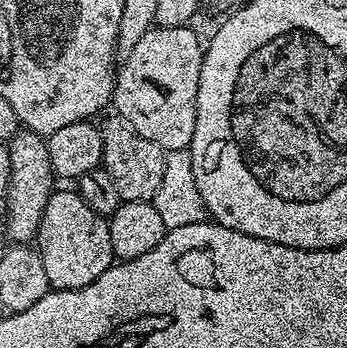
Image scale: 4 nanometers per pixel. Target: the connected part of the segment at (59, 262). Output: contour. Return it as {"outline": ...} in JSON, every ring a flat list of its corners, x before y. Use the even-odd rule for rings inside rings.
{"outline":[[72,187,57,188,50,195,46,211,42,211,38,248,52,289,86,287,114,263,107,220,101,213,94,212,90,203]]}

